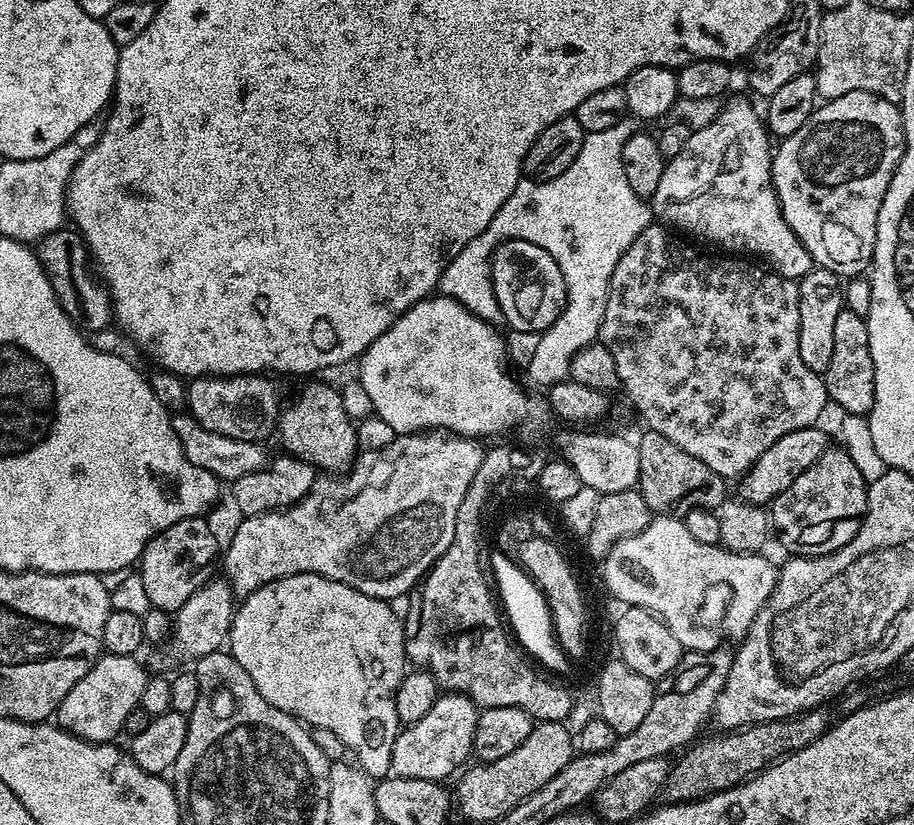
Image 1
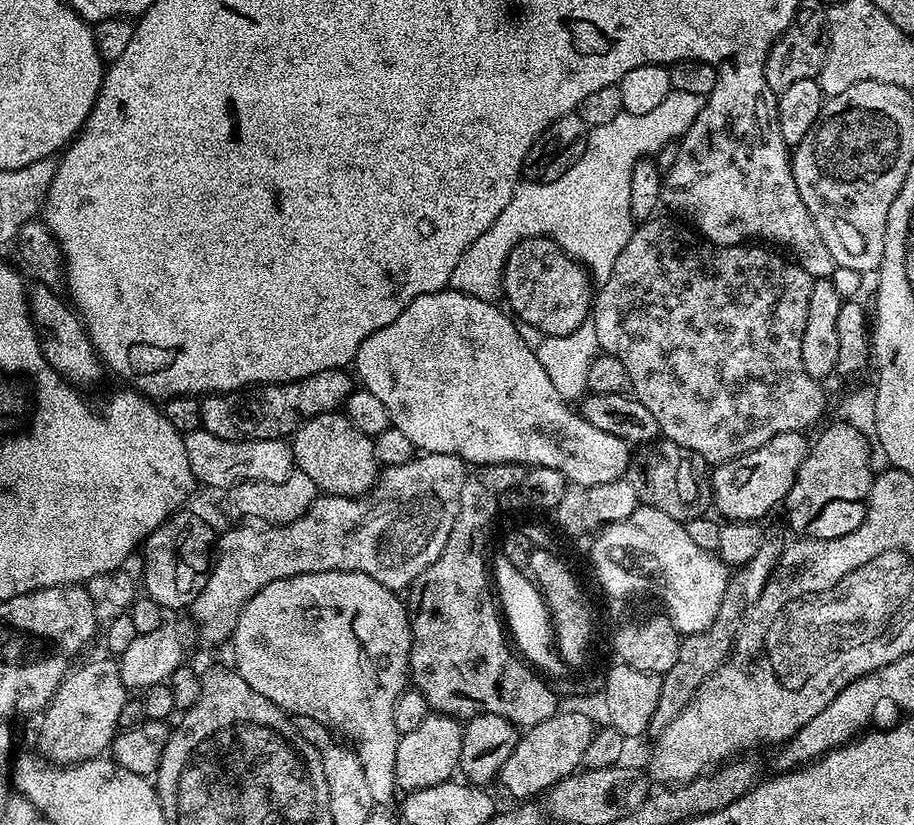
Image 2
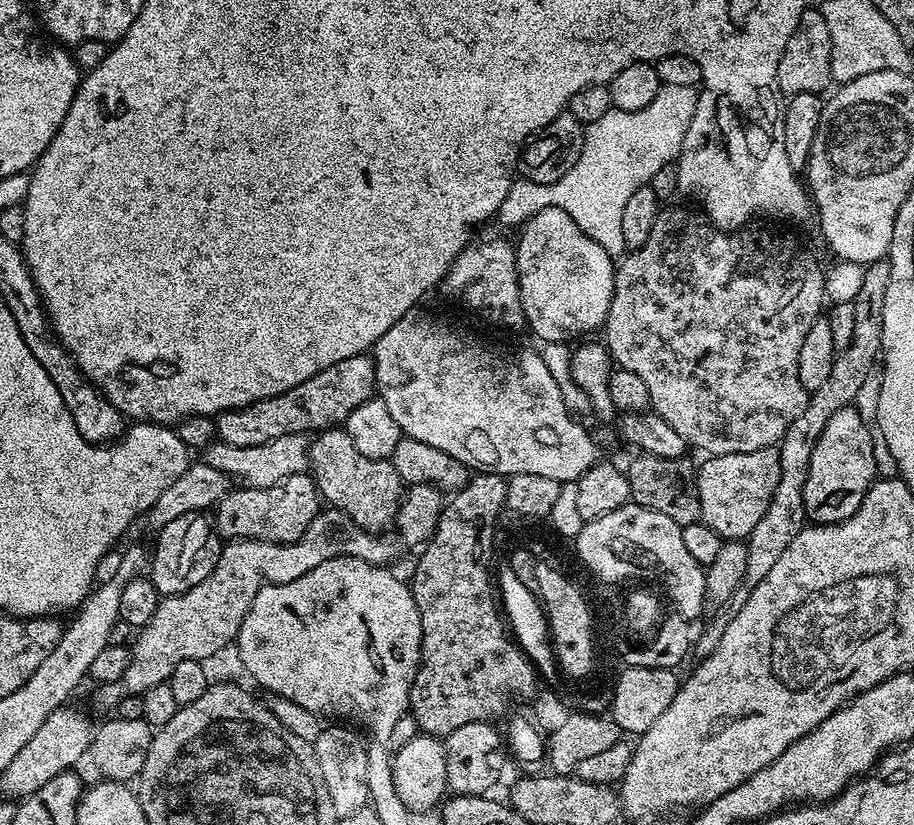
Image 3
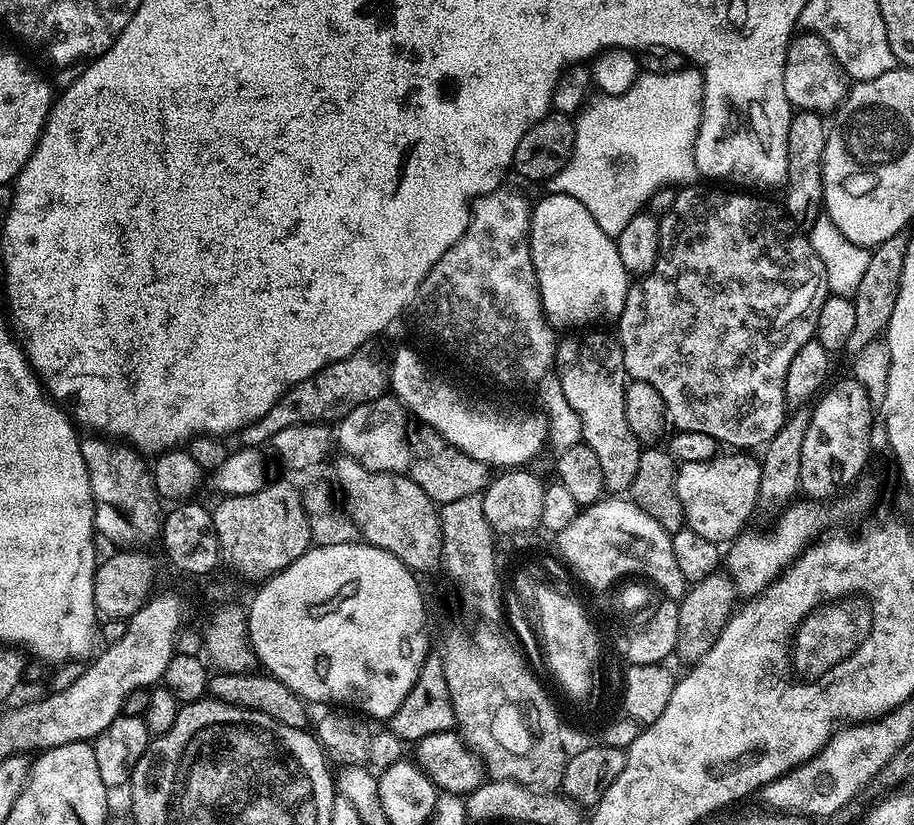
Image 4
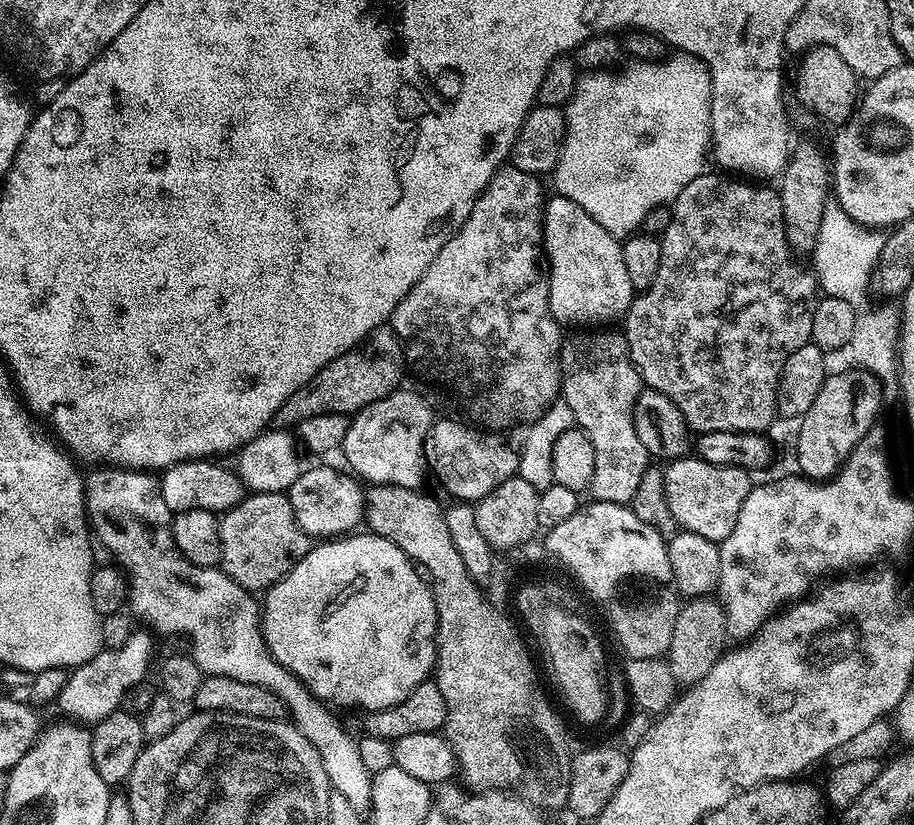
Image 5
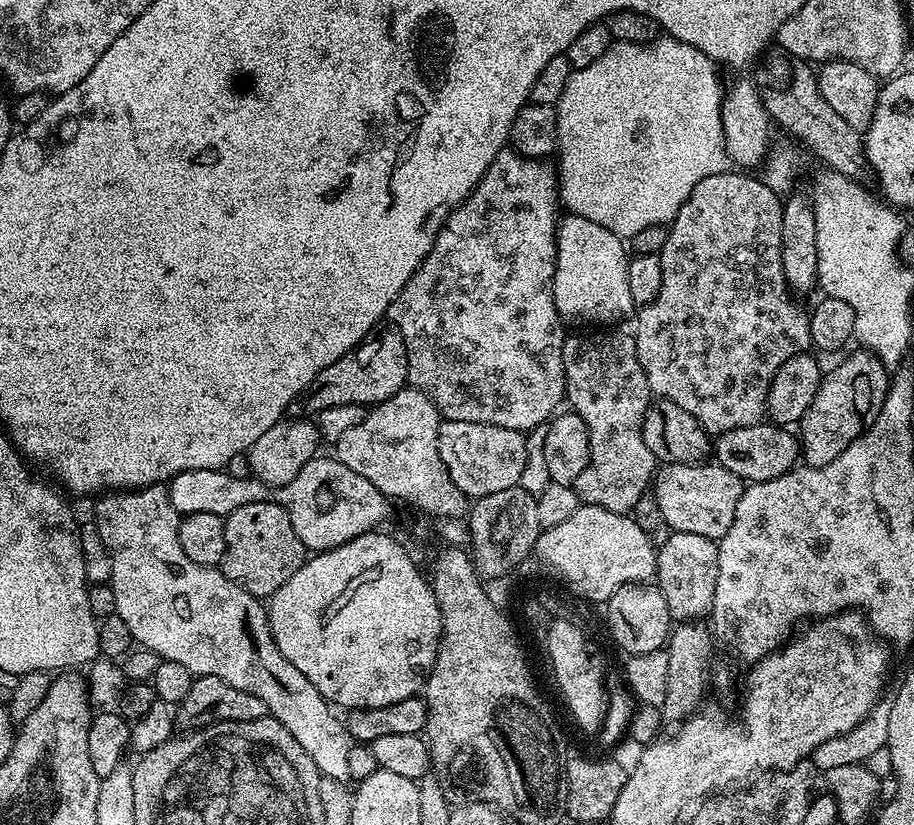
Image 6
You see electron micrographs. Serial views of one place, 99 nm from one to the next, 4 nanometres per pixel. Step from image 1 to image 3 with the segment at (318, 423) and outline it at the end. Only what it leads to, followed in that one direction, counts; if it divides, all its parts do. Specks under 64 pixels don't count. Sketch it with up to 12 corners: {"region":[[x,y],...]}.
{"region":[[348,431],[311,441],[325,505],[367,532],[395,521],[406,485],[391,459],[358,454]]}

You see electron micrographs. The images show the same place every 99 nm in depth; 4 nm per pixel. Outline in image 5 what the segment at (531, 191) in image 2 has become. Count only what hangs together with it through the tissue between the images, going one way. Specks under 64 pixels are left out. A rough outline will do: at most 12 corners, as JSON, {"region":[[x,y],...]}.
{"region":[[696,56],[581,75],[555,195],[627,238],[705,175]]}

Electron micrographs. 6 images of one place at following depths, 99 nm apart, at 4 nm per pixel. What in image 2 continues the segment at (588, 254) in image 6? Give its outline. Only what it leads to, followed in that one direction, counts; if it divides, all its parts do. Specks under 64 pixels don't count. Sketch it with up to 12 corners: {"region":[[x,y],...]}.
{"region":[[546,236],[504,263],[511,315],[545,337],[583,326],[594,288]]}

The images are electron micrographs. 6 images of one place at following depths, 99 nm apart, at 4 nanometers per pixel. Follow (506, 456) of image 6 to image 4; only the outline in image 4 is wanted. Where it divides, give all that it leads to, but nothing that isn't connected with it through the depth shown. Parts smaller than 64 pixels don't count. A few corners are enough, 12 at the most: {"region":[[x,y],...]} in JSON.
{"region":[[433,428],[408,433],[407,475],[432,503],[479,496],[488,465]]}

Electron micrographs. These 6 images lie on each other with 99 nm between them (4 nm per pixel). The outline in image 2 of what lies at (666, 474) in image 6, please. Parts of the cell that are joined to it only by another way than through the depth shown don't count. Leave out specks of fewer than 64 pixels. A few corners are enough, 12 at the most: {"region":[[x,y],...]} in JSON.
{"region":[[778,434],[710,472],[725,521],[779,509],[810,440]]}

